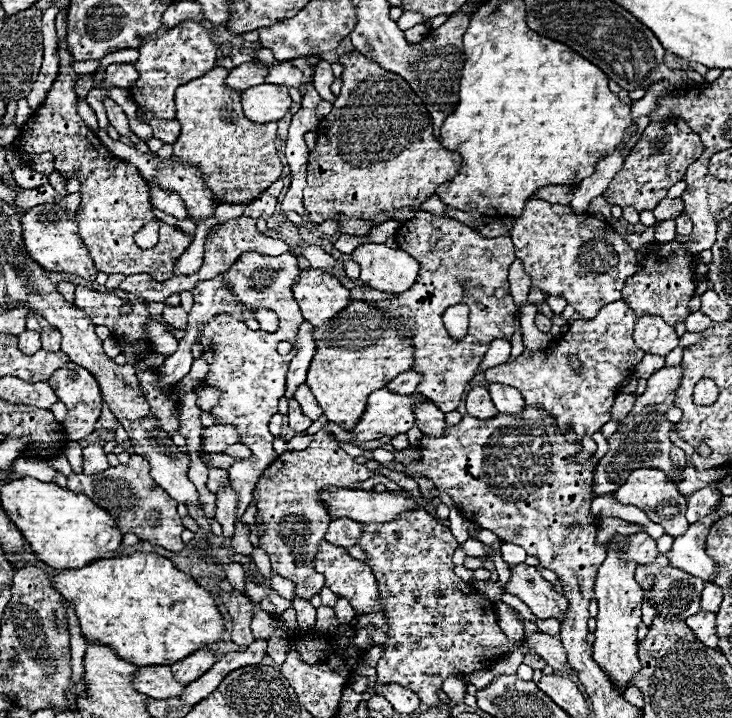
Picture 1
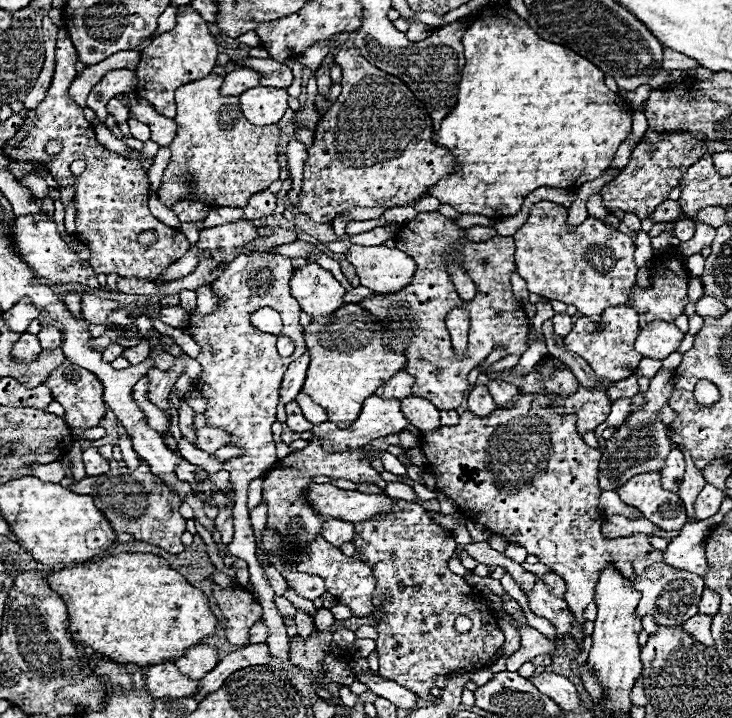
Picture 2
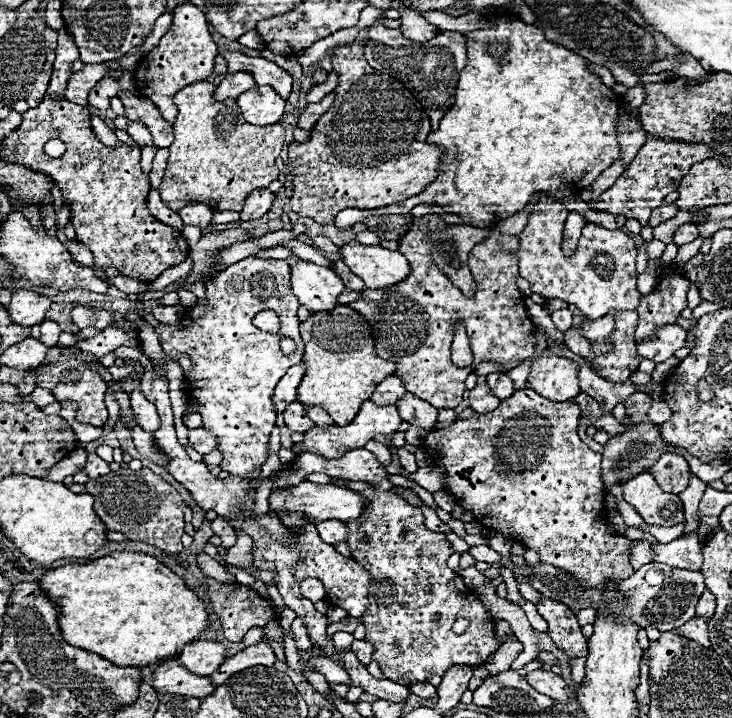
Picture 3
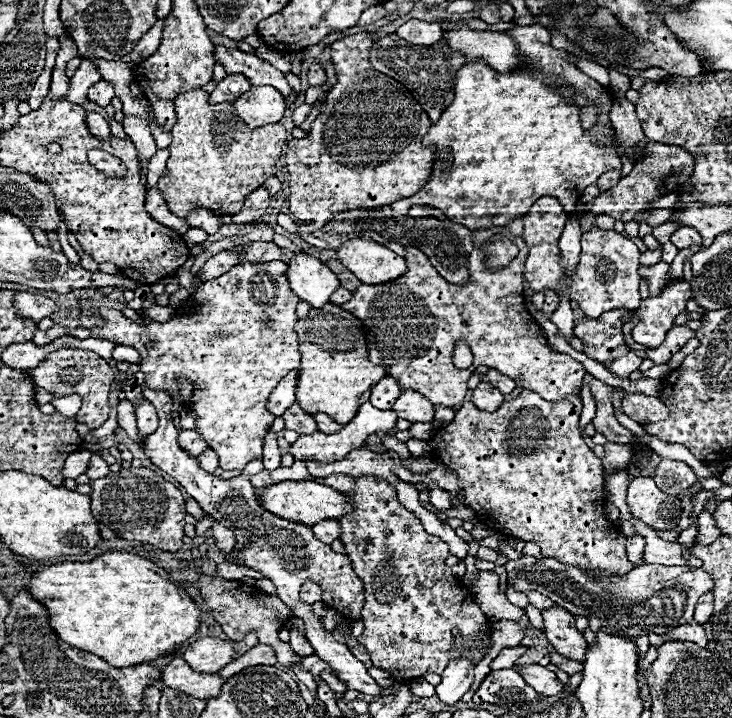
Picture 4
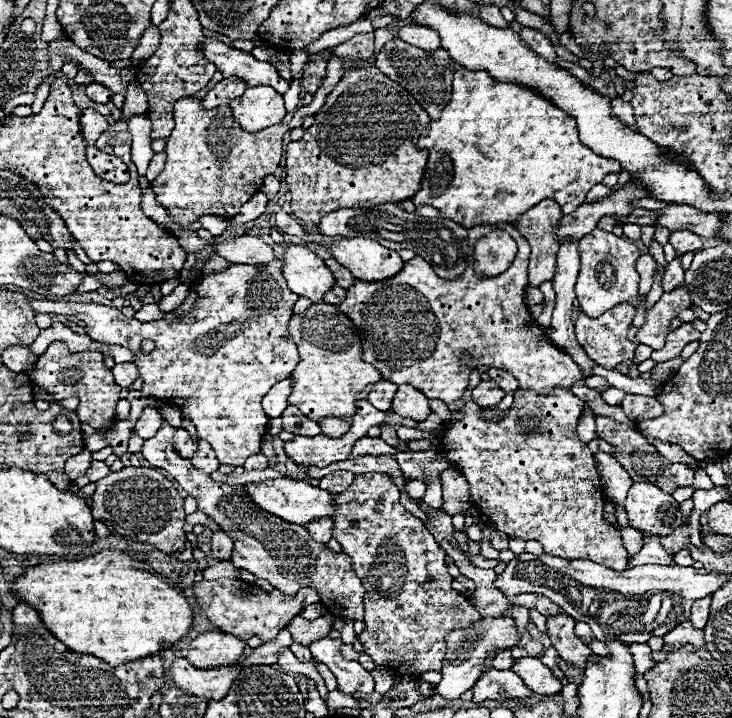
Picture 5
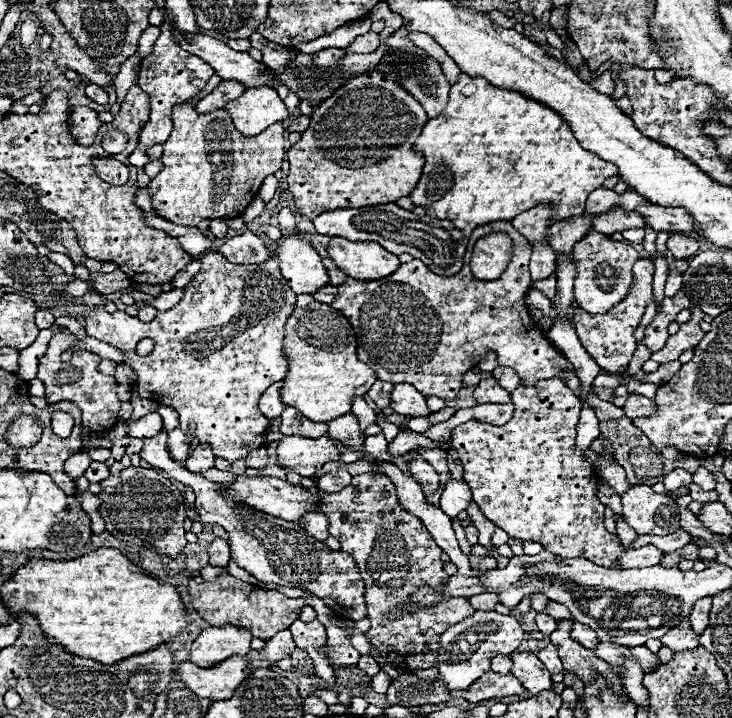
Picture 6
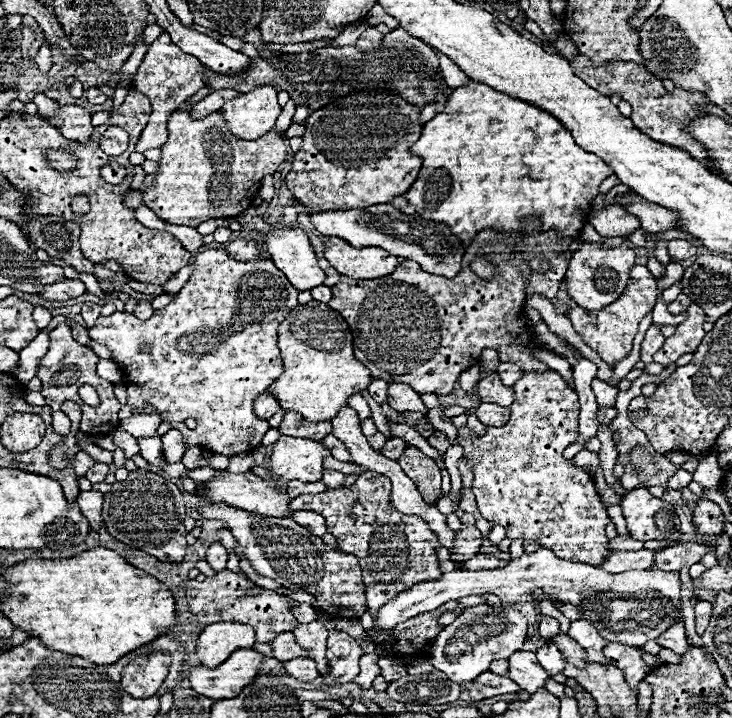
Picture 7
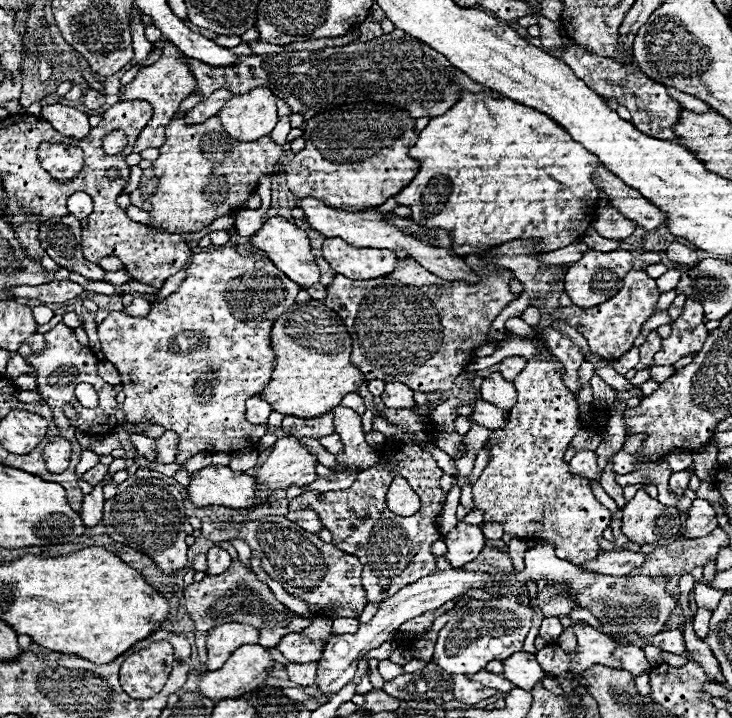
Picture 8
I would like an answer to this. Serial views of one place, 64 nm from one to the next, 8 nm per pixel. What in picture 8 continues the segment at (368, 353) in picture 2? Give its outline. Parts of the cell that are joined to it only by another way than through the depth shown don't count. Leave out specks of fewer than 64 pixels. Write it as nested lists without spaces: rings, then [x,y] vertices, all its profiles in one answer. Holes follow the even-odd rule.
[[[320,300],[296,302],[292,310],[284,312],[274,324],[272,344],[276,350],[276,370],[260,396],[268,398],[274,412],[318,418],[332,412],[346,394],[356,392],[366,382],[364,374],[350,362],[352,340],[342,318]]]

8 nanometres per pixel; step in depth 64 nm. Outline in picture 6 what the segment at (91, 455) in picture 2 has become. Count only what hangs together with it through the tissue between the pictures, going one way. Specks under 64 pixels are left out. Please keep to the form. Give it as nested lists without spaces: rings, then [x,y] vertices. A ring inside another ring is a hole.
[[[92,462],[90,466],[88,466],[88,470],[86,470],[86,478],[90,480],[90,482],[102,482],[104,478],[108,478],[108,466],[106,464],[102,464],[102,462]]]

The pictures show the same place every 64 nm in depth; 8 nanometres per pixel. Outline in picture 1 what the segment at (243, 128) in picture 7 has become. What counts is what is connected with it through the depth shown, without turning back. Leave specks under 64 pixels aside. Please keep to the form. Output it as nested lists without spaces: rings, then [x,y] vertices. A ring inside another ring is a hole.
[[[260,84],[242,92],[242,108],[246,118],[258,124],[280,120],[288,114],[292,98],[286,86]]]

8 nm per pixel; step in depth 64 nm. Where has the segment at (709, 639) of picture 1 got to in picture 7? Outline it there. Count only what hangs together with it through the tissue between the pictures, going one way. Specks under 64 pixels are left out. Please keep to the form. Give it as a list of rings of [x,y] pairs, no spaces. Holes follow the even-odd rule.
[[[682,620],[676,622],[674,626],[670,626],[664,634],[660,634],[660,638],[656,638],[656,642],[662,648],[674,650],[676,654],[684,654],[684,650],[690,650],[692,648],[692,644],[686,638],[686,628],[684,628],[684,622]]]

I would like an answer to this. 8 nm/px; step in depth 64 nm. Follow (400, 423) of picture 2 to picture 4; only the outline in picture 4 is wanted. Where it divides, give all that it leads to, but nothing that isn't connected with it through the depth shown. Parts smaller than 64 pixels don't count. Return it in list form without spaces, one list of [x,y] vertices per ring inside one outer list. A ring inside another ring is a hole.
[[[364,402],[358,410],[358,414],[352,418],[350,424],[346,424],[342,430],[334,432],[334,434],[324,434],[324,432],[316,432],[316,434],[302,434],[292,446],[290,446],[290,454],[296,460],[304,460],[304,458],[316,458],[324,464],[340,460],[348,454],[348,450],[356,450],[356,446],[364,446],[366,438],[374,432],[390,432],[396,426],[396,412],[394,410],[378,410],[374,408],[370,402]]]

